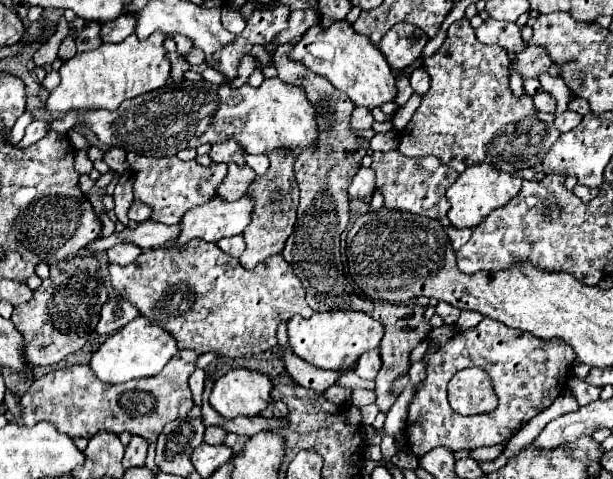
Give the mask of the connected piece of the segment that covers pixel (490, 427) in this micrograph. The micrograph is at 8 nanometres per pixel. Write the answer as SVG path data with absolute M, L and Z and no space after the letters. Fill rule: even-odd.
M484 318L470 330L454 334L446 344L428 348L424 354L426 380L418 384L408 406L408 420L404 428L408 450L420 458L438 446L456 452L504 444L524 422L546 410L558 396L564 394L574 360L574 350L568 344L558 344L558 340L538 340L530 332L498 324L490 318ZM468 366L478 366L488 372L492 388L498 396L496 410L462 416L448 404L446 386L450 378Z

